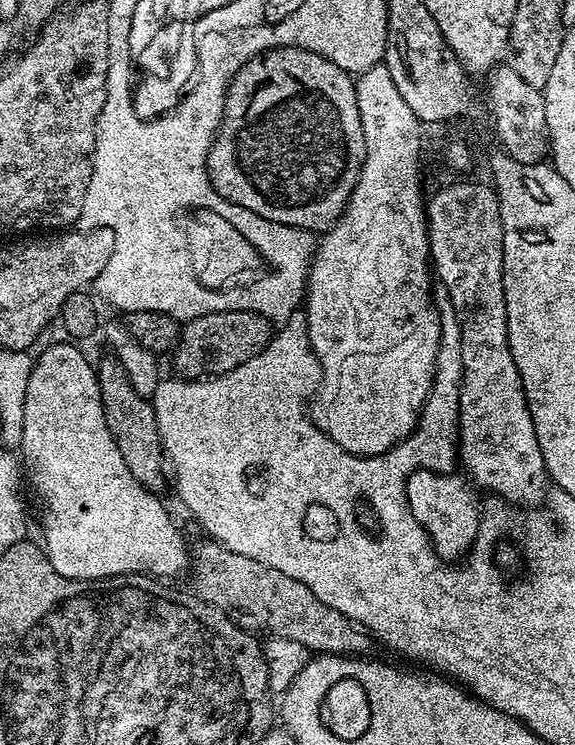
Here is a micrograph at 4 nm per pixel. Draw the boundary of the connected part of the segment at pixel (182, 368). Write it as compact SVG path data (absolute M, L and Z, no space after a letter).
M234 310L199 316L181 327L174 353L176 368L180 371L177 373L184 378L225 376L230 370L242 366L242 362L250 362L250 358L262 354L273 335L272 321L262 314Z

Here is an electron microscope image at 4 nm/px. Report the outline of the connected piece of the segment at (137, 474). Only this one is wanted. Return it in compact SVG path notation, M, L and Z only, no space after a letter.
M108 358L95 365L98 386L102 394L102 410L106 414L106 426L110 426L110 434L114 434L114 442L118 442L118 451L126 458L126 466L130 466L130 474L142 482L142 486L160 490L166 476L166 457L160 441L158 418L154 414L151 399L130 384L126 378L126 370L114 358Z

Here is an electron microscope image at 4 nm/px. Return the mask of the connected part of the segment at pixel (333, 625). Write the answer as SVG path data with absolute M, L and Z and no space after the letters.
M204 538L197 548L191 549L190 576L191 572L191 591L222 610L245 632L264 638L290 638L290 642L299 642L312 654L360 658L371 653L368 651L374 645L373 637L346 618L346 614L334 610L334 606L326 606L322 598L302 586L302 582L282 574L282 570L234 554L234 550L226 550L217 540Z

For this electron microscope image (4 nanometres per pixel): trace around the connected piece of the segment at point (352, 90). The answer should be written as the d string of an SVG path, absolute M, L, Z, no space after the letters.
M269 48L252 60L248 60L237 72L232 73L232 81L228 84L228 93L224 99L224 113L220 119L220 131L212 140L212 148L208 152L208 177L216 193L225 202L236 208L247 208L256 216L272 226L285 224L291 228L305 228L313 234L323 234L336 224L337 218L344 213L350 194L360 177L364 165L366 142L362 130L362 118L358 114L358 98L353 77L343 72L334 62L322 58L322 54L314 54L302 48Z

